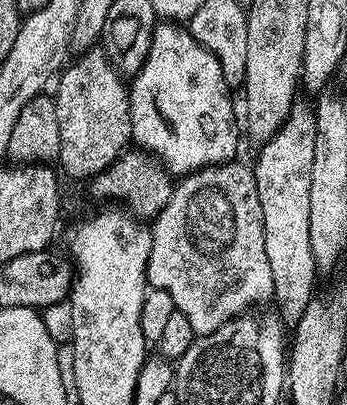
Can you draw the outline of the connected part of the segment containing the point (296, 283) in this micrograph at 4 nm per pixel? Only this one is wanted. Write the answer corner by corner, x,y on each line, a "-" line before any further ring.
296,103
287,122
267,141
262,142
259,158
253,161
257,195
261,199
261,215
265,231
265,255
269,255
269,271
273,271
275,284
274,304
284,322
298,323
305,315
311,298
316,296
315,260
313,243
309,243
309,179
313,179
313,139
315,138
315,110
310,104

